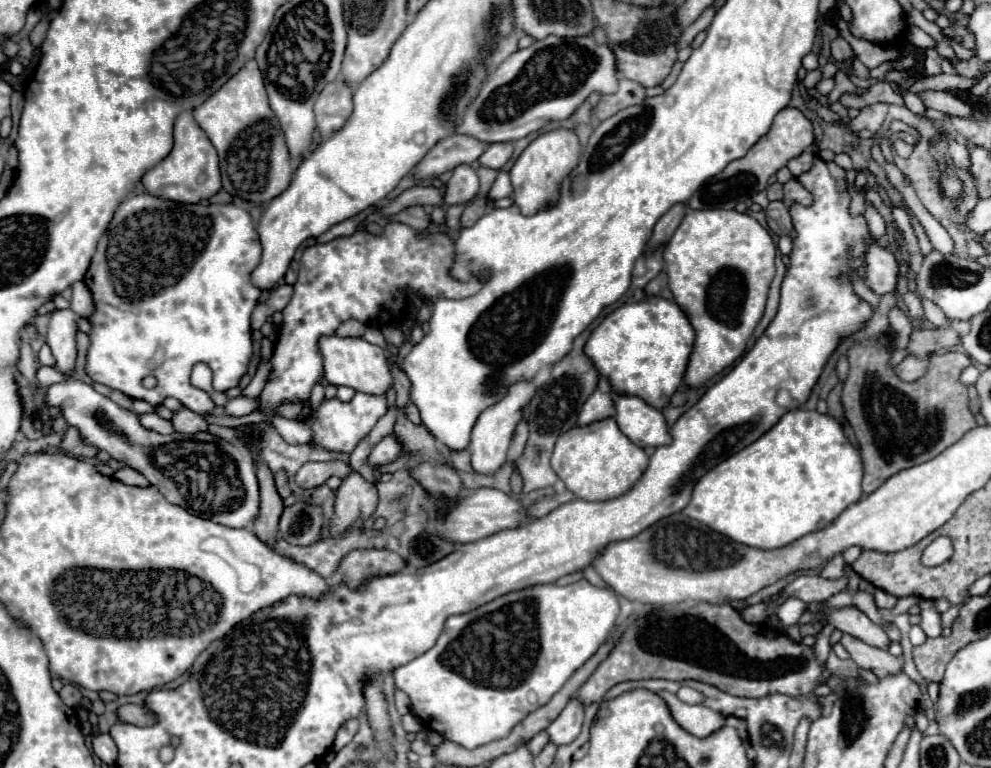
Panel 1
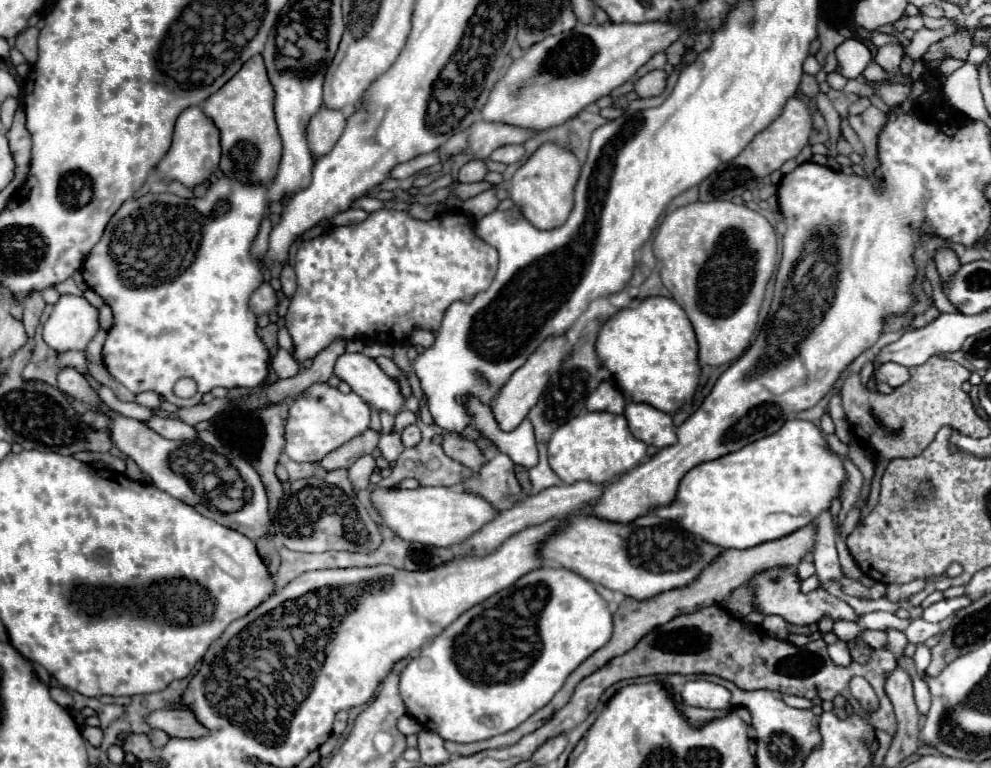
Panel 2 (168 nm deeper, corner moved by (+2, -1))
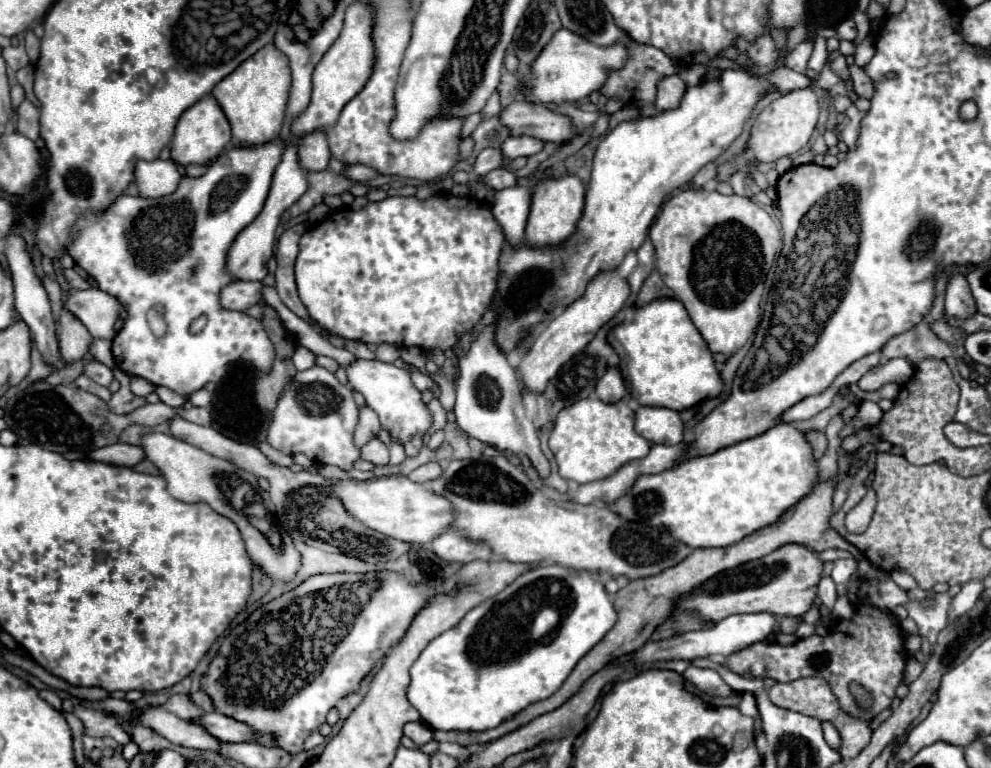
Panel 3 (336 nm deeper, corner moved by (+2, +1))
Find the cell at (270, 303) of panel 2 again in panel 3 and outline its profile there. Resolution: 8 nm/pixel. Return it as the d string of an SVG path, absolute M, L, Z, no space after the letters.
M231 282L221 290L221 306L229 310L247 310L263 300L263 282Z

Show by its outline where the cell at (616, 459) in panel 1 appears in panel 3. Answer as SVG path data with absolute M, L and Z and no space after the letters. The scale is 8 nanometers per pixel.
M585 398L569 408L563 408L549 436L549 448L555 454L561 478L573 480L577 484L587 484L611 476L631 460L645 458L651 446L643 436L635 432L633 416L635 414L627 406L627 400L605 404L597 398Z

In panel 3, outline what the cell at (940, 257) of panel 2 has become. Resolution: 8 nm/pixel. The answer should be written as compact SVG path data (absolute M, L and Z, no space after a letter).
M955 272L949 276L947 294L945 294L945 312L955 318L967 318L975 314L975 300L969 292L969 284L963 274Z

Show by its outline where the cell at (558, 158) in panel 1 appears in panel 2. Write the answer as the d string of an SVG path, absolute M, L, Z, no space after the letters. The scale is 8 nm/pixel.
M543 144L511 178L511 200L521 206L525 220L539 230L559 228L573 210L573 190L579 180L581 166L577 158L557 144Z

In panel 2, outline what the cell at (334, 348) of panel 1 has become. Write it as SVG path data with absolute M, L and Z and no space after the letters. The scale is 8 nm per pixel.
M343 354L335 364L335 376L351 386L369 406L397 416L405 408L399 382L387 376L373 358L365 354Z

